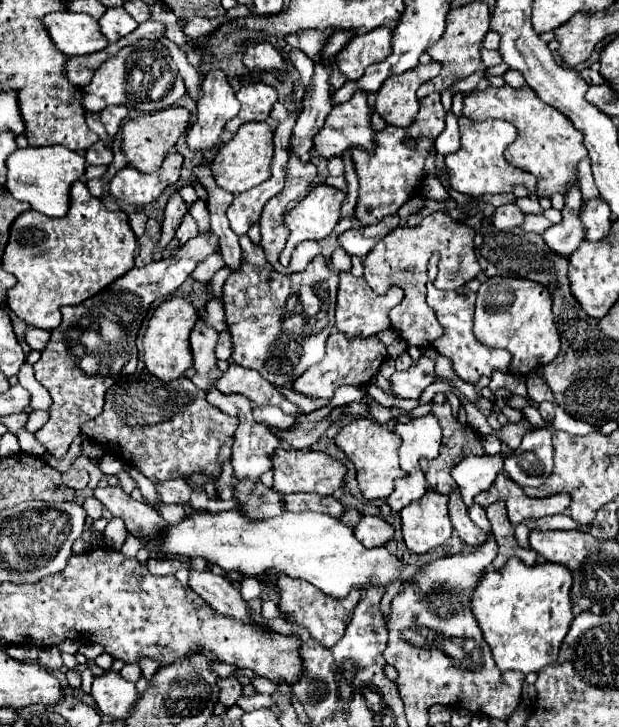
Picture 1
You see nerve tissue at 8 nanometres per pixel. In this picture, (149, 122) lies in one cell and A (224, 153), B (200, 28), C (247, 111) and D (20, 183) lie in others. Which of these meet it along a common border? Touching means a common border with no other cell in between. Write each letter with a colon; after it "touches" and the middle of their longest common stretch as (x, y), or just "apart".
A: apart
B: apart
C: apart
D: apart

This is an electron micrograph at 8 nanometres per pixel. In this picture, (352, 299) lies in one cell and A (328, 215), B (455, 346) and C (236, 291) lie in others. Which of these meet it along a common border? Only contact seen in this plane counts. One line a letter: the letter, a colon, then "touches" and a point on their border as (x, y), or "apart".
A: apart
B: apart
C: touches (335, 299)

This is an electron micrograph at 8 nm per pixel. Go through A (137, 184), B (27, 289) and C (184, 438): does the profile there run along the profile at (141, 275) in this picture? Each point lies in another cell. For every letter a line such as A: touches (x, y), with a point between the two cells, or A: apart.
A: apart
B: touches (87, 298)
C: touches (104, 399)

